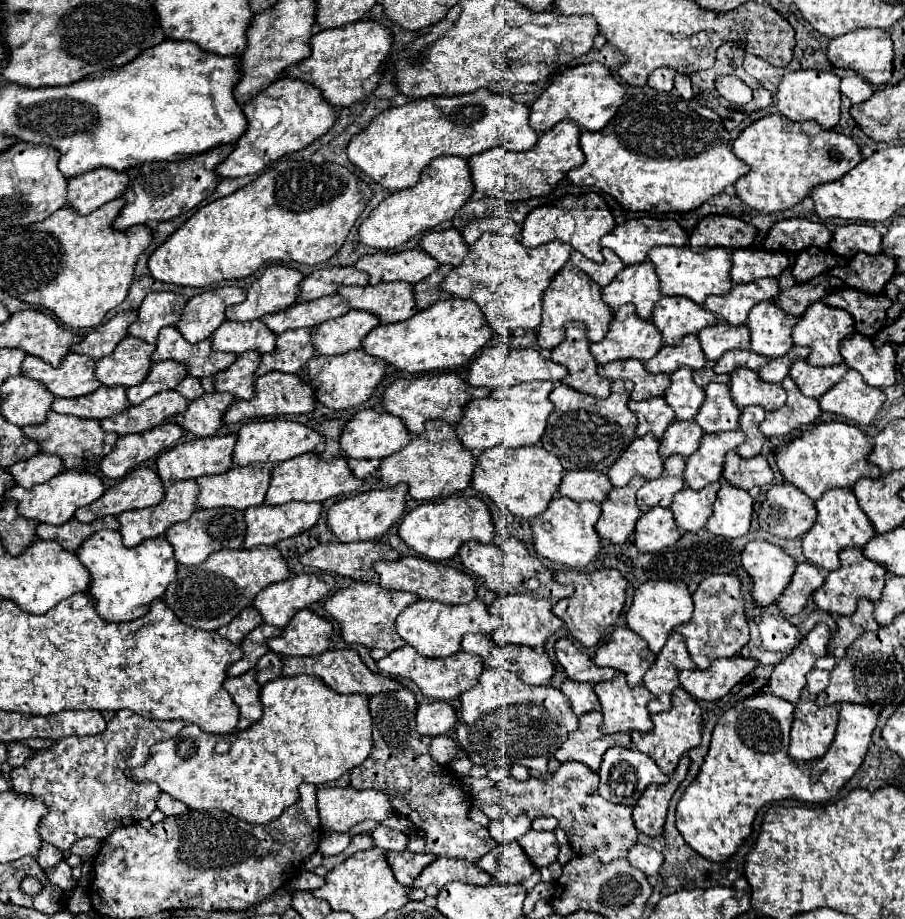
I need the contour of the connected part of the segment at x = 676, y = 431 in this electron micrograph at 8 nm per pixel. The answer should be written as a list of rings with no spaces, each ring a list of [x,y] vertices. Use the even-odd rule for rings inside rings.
[[[693,420],[673,422],[673,424],[669,424],[663,438],[659,440],[659,444],[661,444],[659,454],[663,458],[673,456],[673,454],[679,454],[679,456],[687,458],[697,450],[701,436],[703,436],[703,430]]]

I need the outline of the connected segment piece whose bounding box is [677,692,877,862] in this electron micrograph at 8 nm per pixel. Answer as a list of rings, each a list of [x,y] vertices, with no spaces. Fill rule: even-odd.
[[[767,692],[737,702],[731,710],[727,710],[719,718],[713,730],[711,748],[705,756],[705,762],[697,778],[687,786],[683,798],[677,804],[677,830],[695,852],[705,856],[707,860],[725,862],[731,854],[737,852],[737,848],[745,842],[745,838],[749,838],[755,814],[767,802],[785,800],[785,798],[795,798],[801,802],[825,802],[833,798],[863,764],[863,758],[871,744],[871,734],[877,726],[877,714],[869,706],[843,704],[839,712],[837,734],[829,752],[813,762],[795,762],[789,758],[787,750],[789,750],[791,722],[793,722],[793,704]]]

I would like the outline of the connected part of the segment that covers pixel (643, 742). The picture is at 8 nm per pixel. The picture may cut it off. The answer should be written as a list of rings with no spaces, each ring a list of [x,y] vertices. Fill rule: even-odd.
[[[675,688],[671,694],[671,710],[659,712],[653,716],[653,730],[651,732],[631,732],[633,744],[639,752],[649,754],[655,764],[661,768],[661,772],[671,774],[675,766],[679,764],[679,758],[701,744],[701,708],[691,694],[687,694],[683,688]]]

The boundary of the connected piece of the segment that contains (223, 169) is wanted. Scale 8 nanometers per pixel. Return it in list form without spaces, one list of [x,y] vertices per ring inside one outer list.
[[[279,78],[251,102],[243,104],[243,112],[249,128],[237,140],[229,158],[217,166],[217,174],[221,178],[259,174],[265,166],[277,162],[281,156],[299,152],[313,144],[317,138],[327,134],[337,120],[337,110],[323,100],[321,92],[313,84],[295,78]]]

